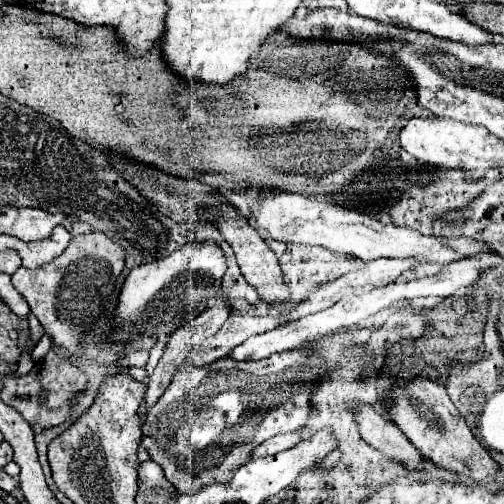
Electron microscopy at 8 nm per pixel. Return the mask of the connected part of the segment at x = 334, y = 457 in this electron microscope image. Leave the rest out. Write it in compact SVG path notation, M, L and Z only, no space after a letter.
M334 450L324 460L320 460L318 464L314 464L312 470L332 470L340 462L340 456L342 456L342 452L340 450Z

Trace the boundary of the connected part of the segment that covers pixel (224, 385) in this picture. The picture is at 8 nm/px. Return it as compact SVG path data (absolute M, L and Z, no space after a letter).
M372 328L358 330L342 330L318 344L306 346L302 350L288 350L282 354L274 354L266 360L256 362L236 362L220 358L208 366L186 366L182 364L166 392L160 400L146 412L146 420L142 426L144 438L142 444L148 450L150 458L162 466L164 476L176 488L178 494L196 494L208 482L214 482L214 474L222 468L222 482L230 482L232 474L250 460L254 450L268 438L290 432L294 428L302 428L304 422L312 414L310 396L318 390L318 386L326 380L332 380L334 374L344 370L350 362L350 352L354 346L362 346L368 342Z

